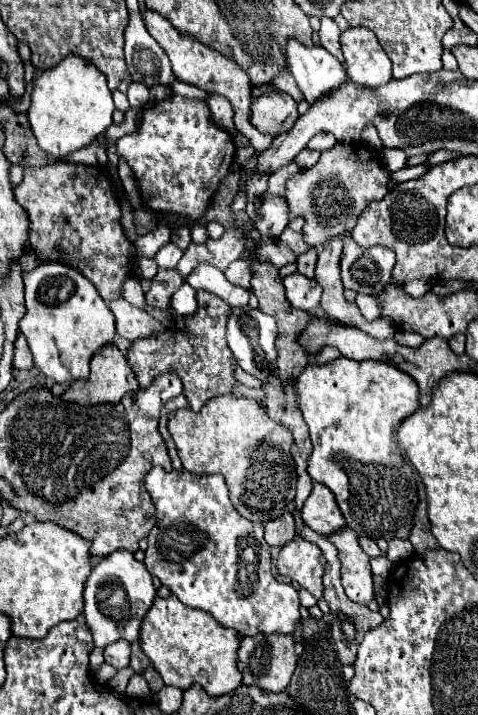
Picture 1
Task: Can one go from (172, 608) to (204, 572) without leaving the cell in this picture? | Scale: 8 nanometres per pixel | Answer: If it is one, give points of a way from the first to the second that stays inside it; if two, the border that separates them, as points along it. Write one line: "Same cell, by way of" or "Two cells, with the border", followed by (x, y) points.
Two cells, with the border (172, 594), (176, 595), (184, 605), (206, 611), (222, 627), (235, 629), (241, 638)

